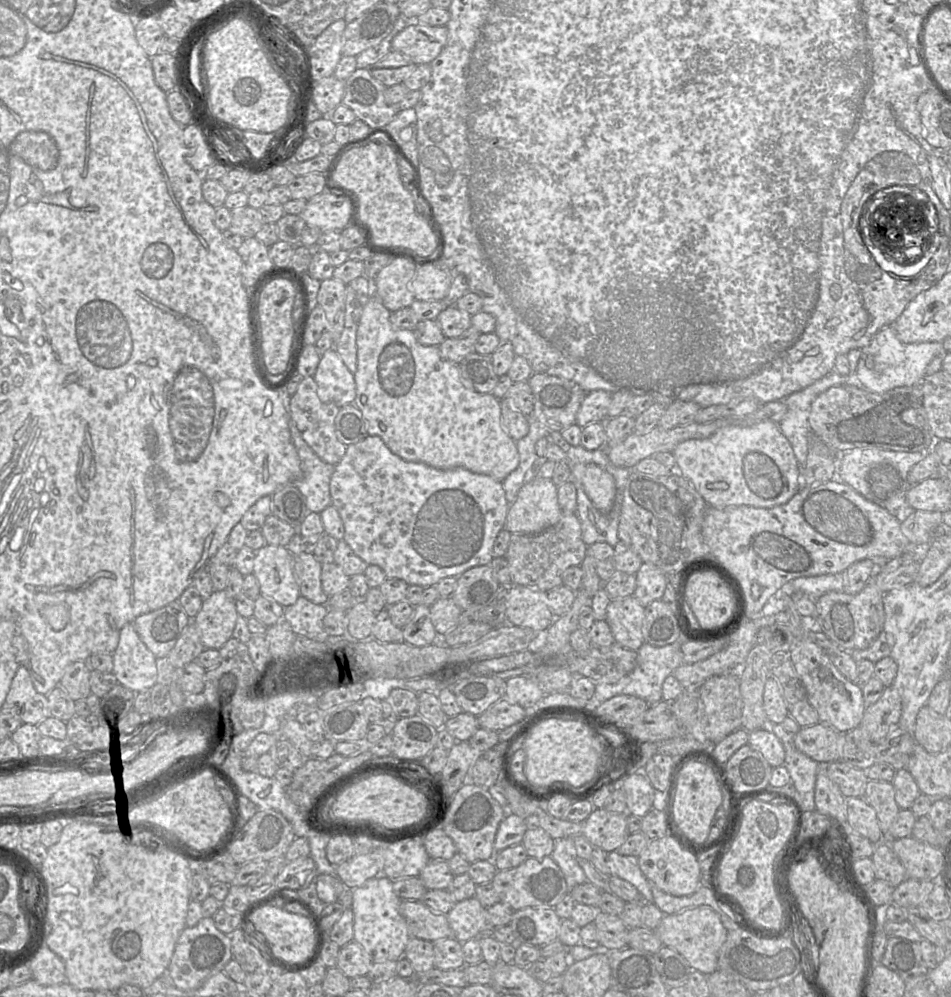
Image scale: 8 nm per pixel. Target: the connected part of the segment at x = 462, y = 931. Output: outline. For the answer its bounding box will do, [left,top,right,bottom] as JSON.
[447,898,487,942]

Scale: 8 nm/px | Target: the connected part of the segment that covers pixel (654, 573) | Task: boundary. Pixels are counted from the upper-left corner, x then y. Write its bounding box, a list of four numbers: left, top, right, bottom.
[634,562,667,607]

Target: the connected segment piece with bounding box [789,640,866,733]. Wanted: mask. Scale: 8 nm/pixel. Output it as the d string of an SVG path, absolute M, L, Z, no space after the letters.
M810 640L797 641L789 653L793 667L806 690L808 701L819 715L820 722L840 733L858 727L866 709L862 686L848 680L833 664L829 655Z

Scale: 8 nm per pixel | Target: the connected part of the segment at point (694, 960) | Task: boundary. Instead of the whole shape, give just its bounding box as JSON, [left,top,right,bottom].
[656,906,726,975]

